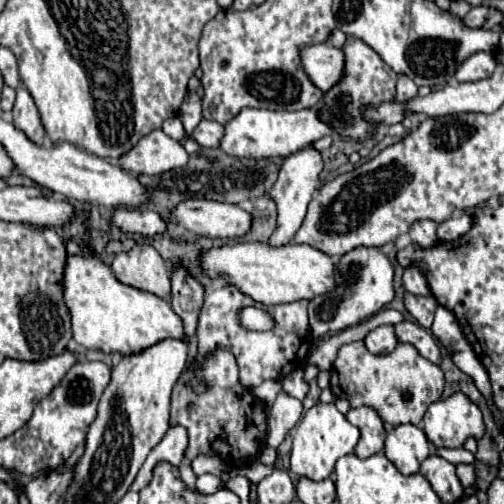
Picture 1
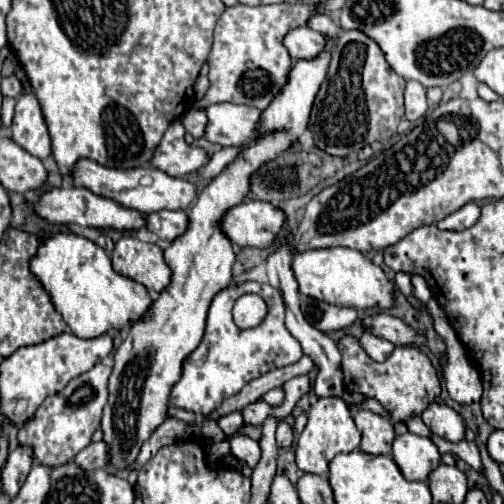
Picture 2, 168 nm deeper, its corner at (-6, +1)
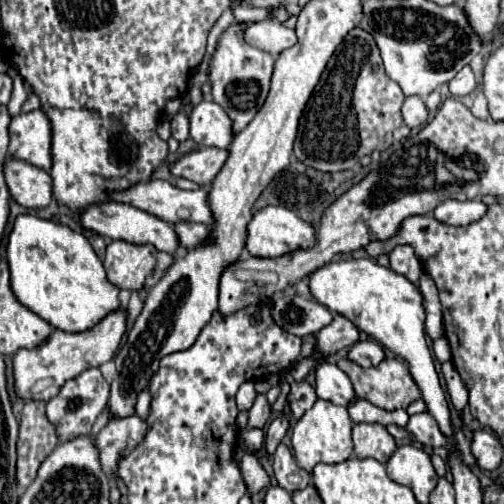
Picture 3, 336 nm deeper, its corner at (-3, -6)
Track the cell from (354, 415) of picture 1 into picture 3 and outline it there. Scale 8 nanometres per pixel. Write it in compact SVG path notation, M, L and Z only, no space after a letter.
M358 423L352 429L352 439L354 439L354 453L364 459L372 457L380 463L388 463L392 457L396 443L394 437L386 431L384 425L378 423Z

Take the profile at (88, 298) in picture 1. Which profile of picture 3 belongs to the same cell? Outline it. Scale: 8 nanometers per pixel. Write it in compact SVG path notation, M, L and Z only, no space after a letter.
M20 215L8 237L8 263L12 291L18 301L60 331L88 331L104 315L120 309L120 289L106 279L104 265L90 241L66 225Z

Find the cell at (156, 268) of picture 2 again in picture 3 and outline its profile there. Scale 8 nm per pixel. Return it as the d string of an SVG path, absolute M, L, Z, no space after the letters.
M112 241L106 249L104 269L110 283L120 289L140 291L146 279L154 273L156 249L152 245L132 245L126 241Z

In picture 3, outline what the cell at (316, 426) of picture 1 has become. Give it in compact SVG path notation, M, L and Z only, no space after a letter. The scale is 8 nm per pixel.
M318 399L314 407L310 407L298 423L292 427L292 447L294 457L300 469L312 473L314 465L318 463L342 463L352 455L352 421L348 417L346 407L338 407L324 399Z

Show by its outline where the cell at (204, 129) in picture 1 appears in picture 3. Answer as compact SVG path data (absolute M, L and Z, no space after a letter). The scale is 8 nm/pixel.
M178 113L174 119L172 119L172 137L176 137L178 141L186 141L190 137L190 131L188 131L188 117L184 113Z

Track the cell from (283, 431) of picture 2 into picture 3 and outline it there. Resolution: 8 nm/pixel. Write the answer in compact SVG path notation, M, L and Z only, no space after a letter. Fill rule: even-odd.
M284 443L278 445L278 449L276 449L276 453L274 453L272 459L274 459L274 475L276 475L276 479L278 479L278 485L284 487L286 491L292 493L292 491L304 489L304 487L310 483L310 475L296 465L296 461L294 461L290 449L288 449ZM290 475L291 479L301 479L302 477L302 481L292 483L292 481L290 481Z

